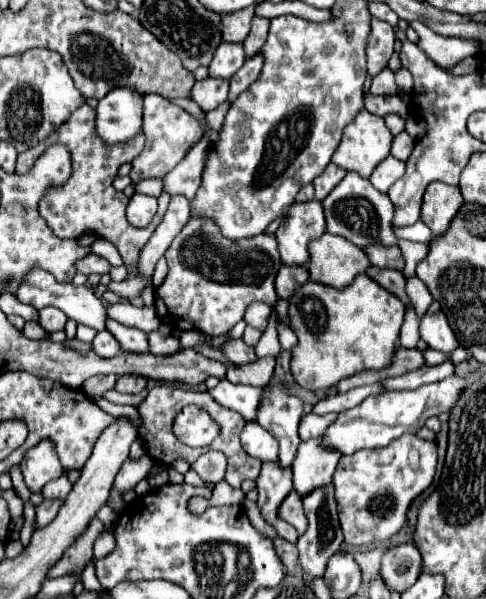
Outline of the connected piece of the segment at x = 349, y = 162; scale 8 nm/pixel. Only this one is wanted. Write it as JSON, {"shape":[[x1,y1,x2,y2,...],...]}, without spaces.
{"shape":[[361,110,355,116,355,120,345,128,341,144,333,154,333,162,347,172,357,172,363,178,369,178,371,172,377,168,377,164,381,164,389,156,391,142,393,142,393,134,389,132,385,120,367,110]]}

